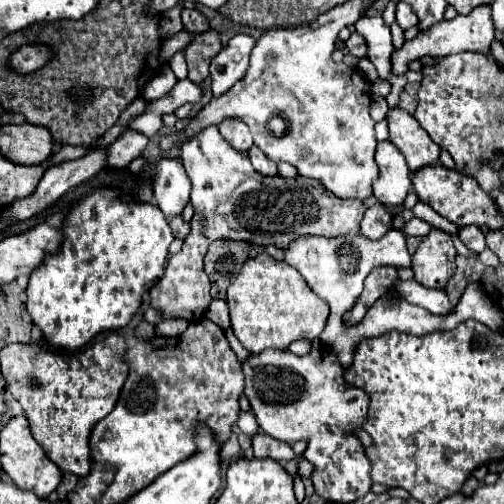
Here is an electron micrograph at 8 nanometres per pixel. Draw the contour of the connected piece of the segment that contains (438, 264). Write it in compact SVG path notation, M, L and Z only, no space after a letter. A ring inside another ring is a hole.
M433 228L413 254L415 280L427 288L445 288L455 270L455 248L447 232Z

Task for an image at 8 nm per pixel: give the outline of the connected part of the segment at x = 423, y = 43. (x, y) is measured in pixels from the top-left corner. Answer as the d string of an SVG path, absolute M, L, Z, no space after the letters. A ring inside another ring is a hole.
M479 6L469 16L457 16L455 20L441 20L441 24L433 24L427 32L421 32L413 40L407 40L399 50L395 50L391 54L391 72L405 74L409 70L409 62L419 60L423 56L443 58L443 56L457 54L463 50L489 54L493 40L495 40L495 28L493 28L493 20L491 20L491 8Z

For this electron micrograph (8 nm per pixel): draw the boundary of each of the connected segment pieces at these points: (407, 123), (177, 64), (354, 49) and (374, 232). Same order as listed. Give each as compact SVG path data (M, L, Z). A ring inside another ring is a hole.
M389 110L389 140L403 152L411 172L439 162L441 148L407 110Z
M183 50L175 52L175 56L171 58L171 70L175 72L175 76L179 80L187 78L187 62L185 62L185 56L183 56Z
M353 32L353 34L349 36L349 40L345 42L345 46L347 46L349 54L353 54L353 56L357 56L357 58L367 56L367 44L365 44L365 38L363 38L359 32Z
M375 204L365 212L361 220L361 234L369 240L379 240L391 230L391 222L393 218L389 216L389 212L381 204Z

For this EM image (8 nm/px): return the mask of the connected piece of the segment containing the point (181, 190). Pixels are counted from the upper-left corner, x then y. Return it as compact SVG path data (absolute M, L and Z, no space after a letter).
M165 158L155 168L155 202L161 212L171 216L181 216L189 202L191 180L179 160Z

